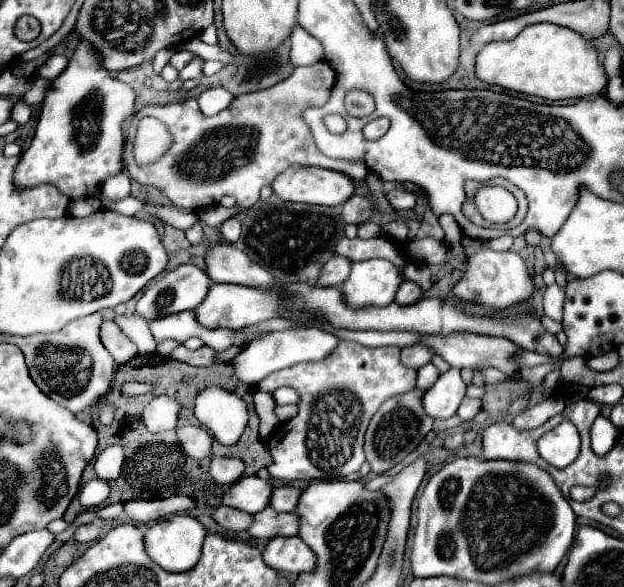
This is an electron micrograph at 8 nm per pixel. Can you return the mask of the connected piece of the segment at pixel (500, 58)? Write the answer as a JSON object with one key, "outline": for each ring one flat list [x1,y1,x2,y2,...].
{"outline":[[530,24,512,40,486,44,476,56,476,76,486,84,496,84,530,96,542,96,546,100,604,94,608,84,598,52,580,34,556,24]]}

